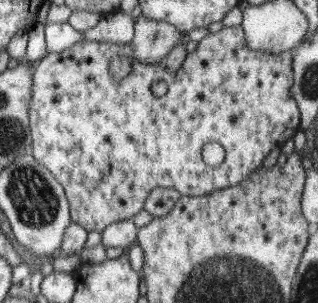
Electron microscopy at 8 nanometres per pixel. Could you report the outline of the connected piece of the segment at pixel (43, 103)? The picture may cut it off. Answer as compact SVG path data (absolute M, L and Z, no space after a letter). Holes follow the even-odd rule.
M224 26L216 33L208 33L174 74L164 63L140 64L134 59L132 71L122 80L110 75L110 60L116 56L132 57L132 51L131 44L79 42L61 53L48 54L33 67L31 153L68 187L72 221L86 231L102 232L113 223L132 219L145 209L155 187L175 188L182 196L203 196L243 182L262 169L268 151L296 133L301 120L290 93L294 83L293 52L271 54L248 48L240 26ZM154 81L167 83L168 93L154 97L150 90ZM210 141L218 141L227 151L220 166L209 167L202 161L200 151Z

